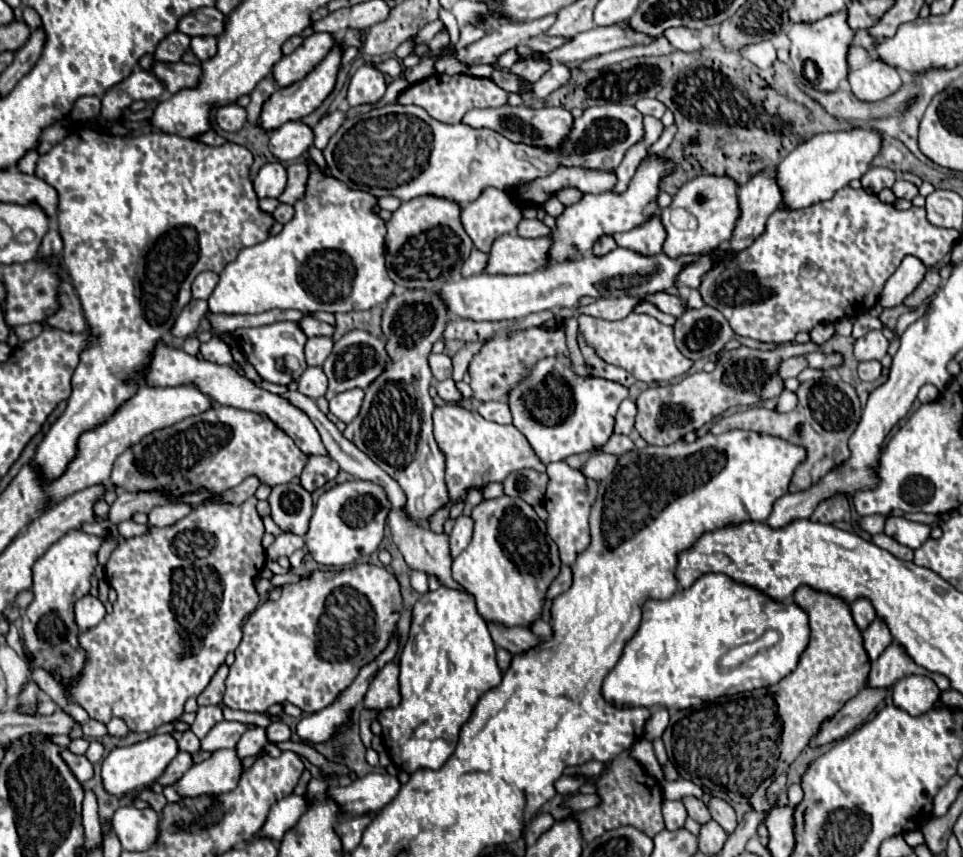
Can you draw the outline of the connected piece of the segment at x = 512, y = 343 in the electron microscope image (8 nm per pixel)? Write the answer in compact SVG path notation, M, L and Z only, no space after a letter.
M532 327L528 331L516 331L516 333L498 333L494 339L486 341L482 351L472 359L468 371L470 371L470 387L474 391L474 399L478 401L500 401L506 399L508 391L534 367L536 361L548 355L568 355L566 347L566 335L564 329L556 331L542 331L538 327Z

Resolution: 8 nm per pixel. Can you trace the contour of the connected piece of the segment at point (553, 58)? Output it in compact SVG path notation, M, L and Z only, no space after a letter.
M628 21L612 27L594 27L580 35L568 39L562 47L556 47L548 53L536 53L536 59L544 59L548 63L570 63L570 61L586 61L600 53L608 53L622 47L648 45L652 39L636 33L628 27Z

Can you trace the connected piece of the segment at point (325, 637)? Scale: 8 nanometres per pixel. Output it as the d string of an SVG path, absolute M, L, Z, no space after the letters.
M368 563L350 567L350 569L342 569L338 573L332 573L332 571L314 571L308 581L300 581L300 583L294 583L294 585L284 585L282 587L282 595L280 595L278 601L266 601L266 603L262 603L248 617L248 621L244 623L244 627L242 627L242 641L240 641L238 649L234 651L236 661L230 665L230 675L226 679L226 693L224 693L222 705L230 707L230 709L258 711L258 713L264 713L272 703L292 703L292 705L300 707L304 713L316 713L316 711L324 709L326 705L330 705L352 683L352 679L358 675L358 671L364 665L372 663L388 647L392 635L396 633L396 623L400 619L400 611L402 611L402 593L400 593L398 579L390 571L386 571L384 567L376 567L376 565L368 565Z

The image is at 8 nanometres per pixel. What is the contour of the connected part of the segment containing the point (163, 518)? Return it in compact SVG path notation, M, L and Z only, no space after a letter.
M168 503L164 507L154 507L148 517L150 517L150 525L152 527L168 527L174 525L176 521L180 521L182 517L186 517L194 507L190 503Z

